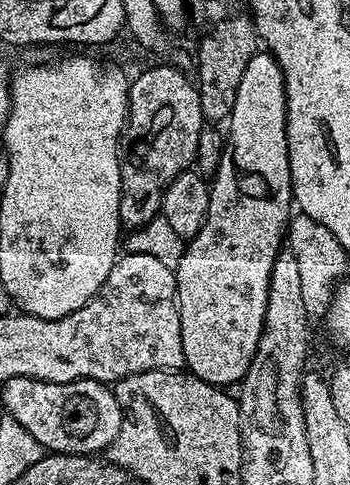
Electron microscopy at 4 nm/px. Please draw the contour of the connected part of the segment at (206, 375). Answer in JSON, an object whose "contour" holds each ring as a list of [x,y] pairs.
{"contour":[[[260,53],[252,57],[249,61],[249,66],[245,69],[245,74],[241,77],[241,85],[237,85],[237,101],[233,101],[233,109],[231,110],[230,119],[225,123],[225,146],[223,149],[223,155],[220,157],[220,161],[216,166],[214,174],[210,176],[209,186],[211,192],[209,193],[209,209],[207,210],[207,216],[205,221],[201,225],[201,229],[194,237],[186,244],[181,261],[176,267],[174,267],[175,273],[175,304],[179,306],[179,320],[181,321],[181,349],[183,350],[183,361],[186,370],[190,374],[195,375],[201,381],[211,383],[214,387],[221,387],[224,389],[230,388],[230,383],[234,385],[242,384],[245,373],[249,369],[249,365],[253,361],[253,357],[257,353],[257,345],[261,341],[261,333],[263,332],[263,322],[265,321],[265,305],[269,301],[269,277],[273,273],[273,261],[278,257],[281,248],[285,243],[285,236],[287,234],[287,221],[293,214],[293,196],[291,193],[291,166],[289,165],[289,153],[287,152],[287,94],[285,93],[285,81],[283,80],[283,74],[279,68],[279,62],[270,53]]]}

